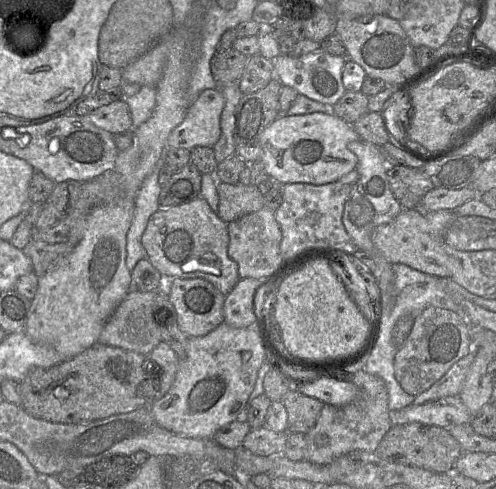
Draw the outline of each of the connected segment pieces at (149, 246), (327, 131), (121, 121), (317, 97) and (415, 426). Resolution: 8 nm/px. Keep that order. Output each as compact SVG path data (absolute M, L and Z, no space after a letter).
M198 197L191 202L160 208L149 218L142 235L150 263L162 274L175 278L202 278L227 296L239 281L238 265L228 255L227 223Z
M335 114L280 115L258 138L262 149L260 161L269 177L279 183L323 185L338 181L356 168L358 159L348 144L357 139L360 137L353 125Z
M117 100L96 109L87 115L87 119L111 134L133 130L130 110L125 100Z
M319 49L300 57L279 55L269 59L273 63L274 75L283 84L294 88L299 94L325 105L334 105L346 92L342 72L347 58L334 56Z
M412 422L393 424L379 443L375 453L380 458L394 463L416 466L433 472L455 472L455 462L463 451L448 429Z

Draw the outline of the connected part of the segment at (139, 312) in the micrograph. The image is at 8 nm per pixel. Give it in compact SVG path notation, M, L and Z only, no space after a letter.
M157 290L149 292L129 291L105 323L97 343L142 355L149 354L162 341L159 327L153 317L156 294Z

